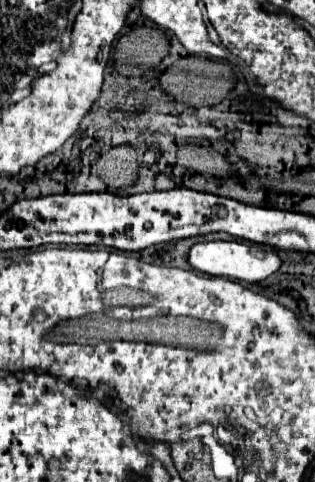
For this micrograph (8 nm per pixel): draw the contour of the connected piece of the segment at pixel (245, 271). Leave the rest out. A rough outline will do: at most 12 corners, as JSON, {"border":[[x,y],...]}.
{"border":[[200,242],[188,262],[210,276],[260,282],[282,260],[242,242]]}

